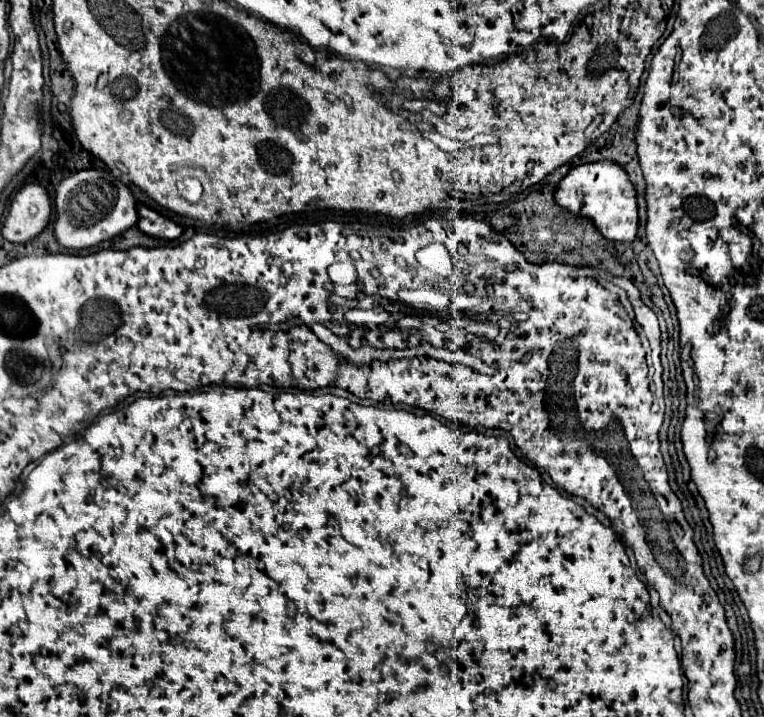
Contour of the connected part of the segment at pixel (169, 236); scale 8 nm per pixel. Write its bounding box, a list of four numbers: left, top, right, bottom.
[137,204,183,240]

